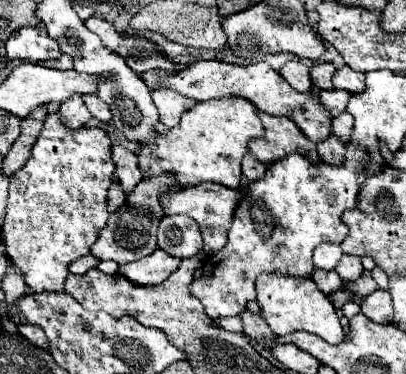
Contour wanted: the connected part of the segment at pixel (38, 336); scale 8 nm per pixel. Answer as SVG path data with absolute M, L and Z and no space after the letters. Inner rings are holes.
M18 324L18 330L20 330L20 334L26 340L30 340L32 344L38 344L38 348L50 348L48 340L46 340L46 334L42 332L42 328L30 326L30 324Z

